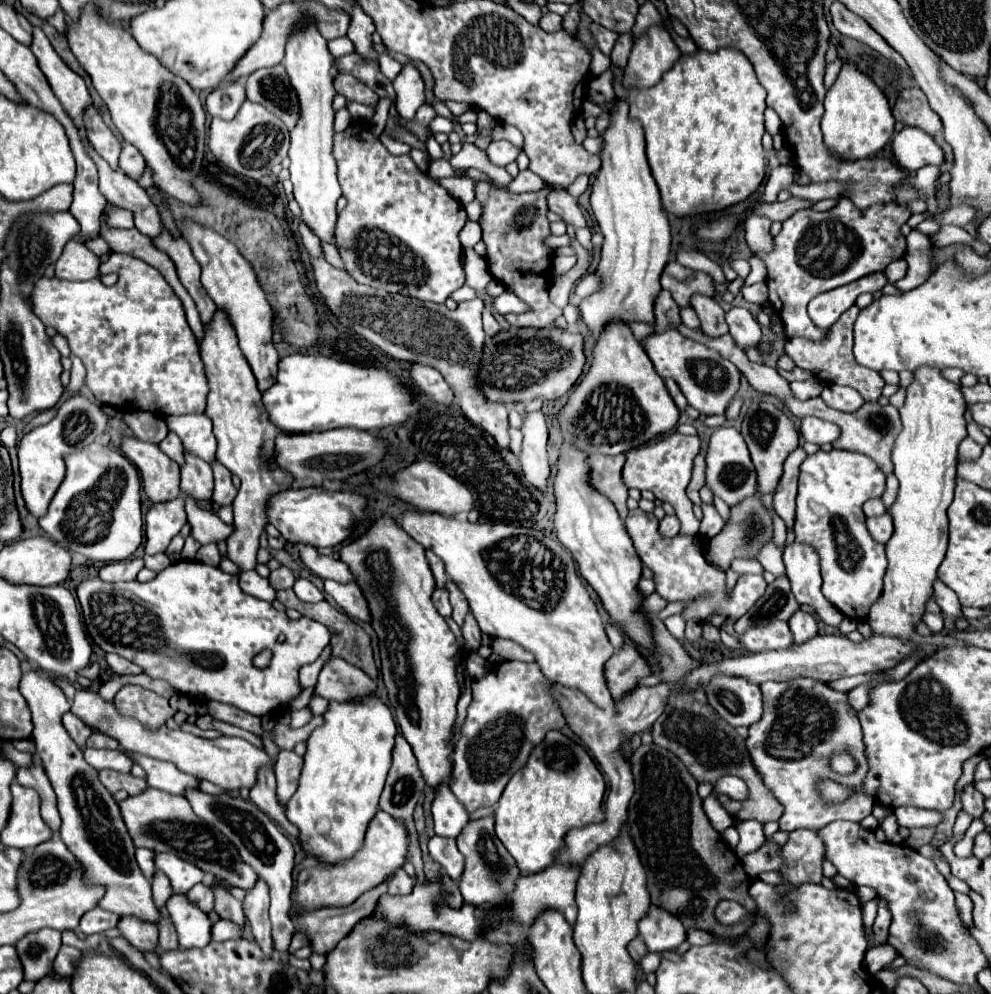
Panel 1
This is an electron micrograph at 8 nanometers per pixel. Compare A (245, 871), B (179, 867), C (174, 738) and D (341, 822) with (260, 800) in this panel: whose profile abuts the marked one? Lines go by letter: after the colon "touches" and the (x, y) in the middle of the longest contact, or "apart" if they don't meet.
A: apart
B: apart
C: touches (257, 773)
D: touches (291, 821)

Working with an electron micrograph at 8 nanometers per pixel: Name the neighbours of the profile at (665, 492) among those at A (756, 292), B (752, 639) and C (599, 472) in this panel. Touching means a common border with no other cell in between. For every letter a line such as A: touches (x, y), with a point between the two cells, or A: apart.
A: apart
B: apart
C: touches (621, 473)

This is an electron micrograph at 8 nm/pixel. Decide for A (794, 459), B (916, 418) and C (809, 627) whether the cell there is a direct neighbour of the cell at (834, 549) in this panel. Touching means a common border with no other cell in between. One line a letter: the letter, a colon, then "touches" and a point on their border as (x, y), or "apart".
A: touches (796, 491)
B: touches (882, 581)
C: apart

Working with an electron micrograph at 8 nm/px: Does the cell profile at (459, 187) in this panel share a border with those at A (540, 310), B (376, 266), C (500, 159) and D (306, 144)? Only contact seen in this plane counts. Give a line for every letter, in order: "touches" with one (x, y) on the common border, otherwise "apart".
A: touches (475, 189)
B: touches (449, 192)
C: apart
D: apart

